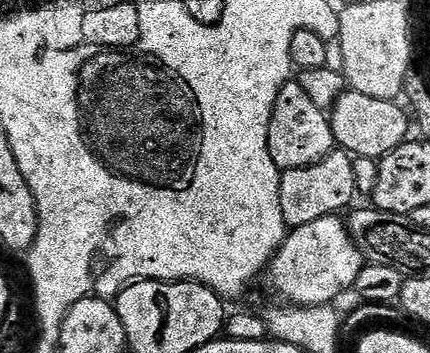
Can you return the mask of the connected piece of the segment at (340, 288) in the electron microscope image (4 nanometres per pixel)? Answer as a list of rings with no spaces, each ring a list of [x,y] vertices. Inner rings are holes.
[[[333,215],[314,219],[306,227],[291,230],[280,244],[280,250],[272,258],[270,274],[272,285],[294,305],[332,305],[335,297],[351,290],[366,264],[365,254],[348,234],[347,224]]]

